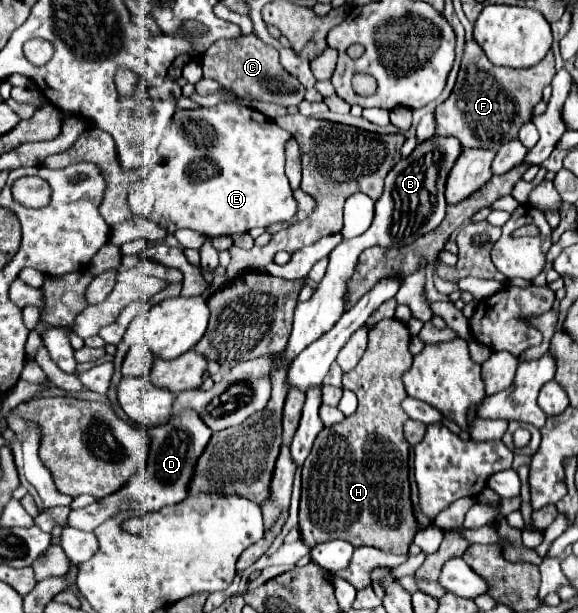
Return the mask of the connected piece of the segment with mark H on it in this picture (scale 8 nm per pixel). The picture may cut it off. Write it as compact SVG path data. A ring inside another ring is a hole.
M384 318L380 320L372 330L370 330L370 336L368 336L368 348L364 352L364 356L360 358L360 362L356 364L354 370L350 372L344 372L342 376L342 386L352 390L356 396L358 396L358 408L356 412L350 416L350 418L344 418L344 422L336 424L336 426L330 426L330 428L324 428L320 430L316 442L314 442L314 448L310 452L310 456L306 458L304 466L302 466L302 500L300 500L300 530L302 530L302 538L304 542L312 548L314 544L318 542L326 542L326 540L334 540L334 538L346 538L352 546L374 546L374 548L380 548L380 550L386 550L386 552L394 552L394 554L406 554L408 552L408 546L412 544L412 538L414 538L414 532L416 532L416 520L414 520L414 514L412 514L412 502L410 502L410 482L408 482L408 442L404 440L404 434L402 434L402 426L404 422L408 420L408 416L404 414L404 410L400 408L400 402L406 398L406 390L404 390L404 384L402 384L402 374L412 366L412 354L408 350L410 346L410 332L406 328L404 322L400 322L398 318Z

